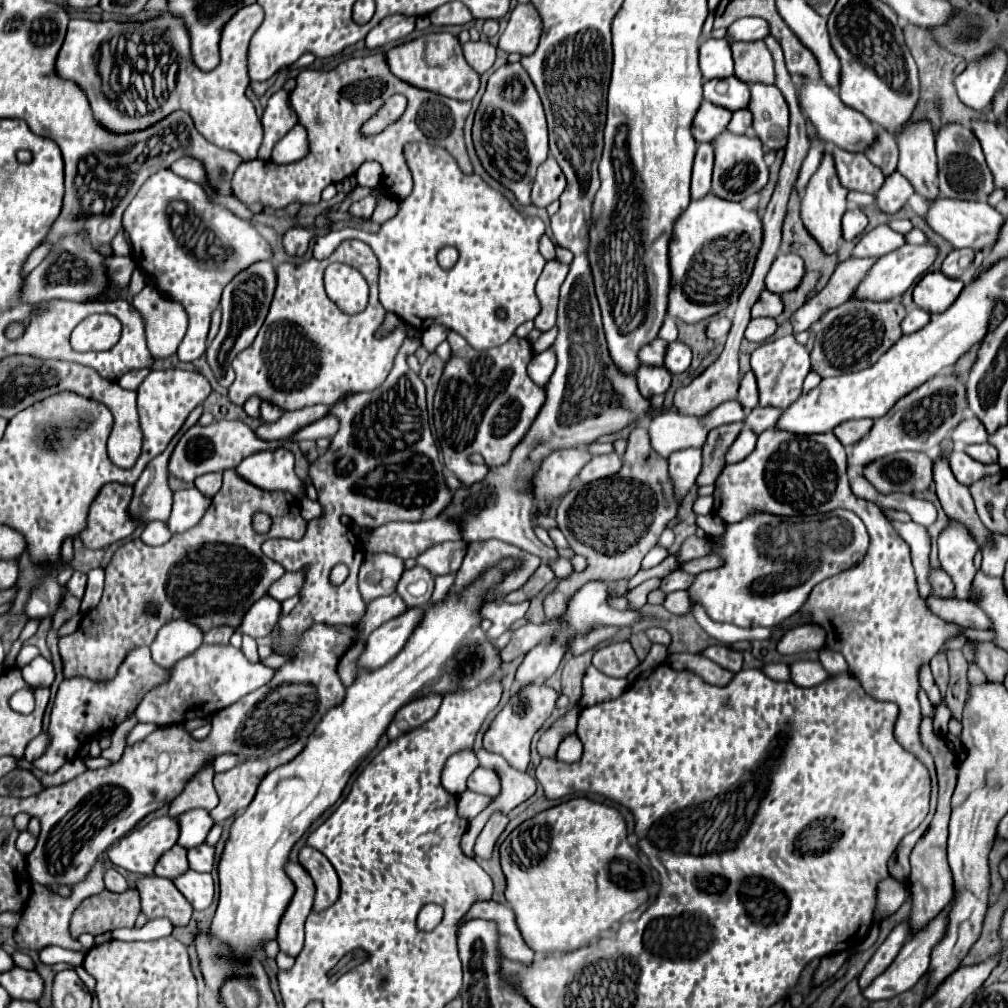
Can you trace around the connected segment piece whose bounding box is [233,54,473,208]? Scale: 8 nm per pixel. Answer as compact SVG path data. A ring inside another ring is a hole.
M381 54L341 62L331 72L331 82L335 82L335 96L329 96L329 72L303 70L295 80L297 86L289 94L289 102L297 114L297 122L307 130L309 154L285 166L265 160L243 162L233 176L233 192L241 202L263 202L263 206L271 208L285 208L291 202L317 204L325 186L331 182L343 182L367 160L375 160L383 166L383 190L395 200L405 200L413 190L413 178L401 152L401 146L407 142L429 142L443 146L457 160L463 174L473 172L463 142L463 124L471 110L471 102L457 102L447 96L419 90L407 82L401 82L391 74ZM389 94L407 96L409 104L405 114L383 134L363 138L359 134L361 124L383 106Z

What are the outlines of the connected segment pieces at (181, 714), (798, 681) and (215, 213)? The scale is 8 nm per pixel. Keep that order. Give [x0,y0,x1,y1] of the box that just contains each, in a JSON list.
[[135,644,275,726],[789,660,829,688],[123,172,273,362]]

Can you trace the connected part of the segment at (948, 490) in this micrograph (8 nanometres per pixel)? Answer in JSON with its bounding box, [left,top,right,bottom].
[933,456,993,548]

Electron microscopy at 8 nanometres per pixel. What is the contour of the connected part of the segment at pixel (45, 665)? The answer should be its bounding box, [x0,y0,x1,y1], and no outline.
[21,656,55,688]

